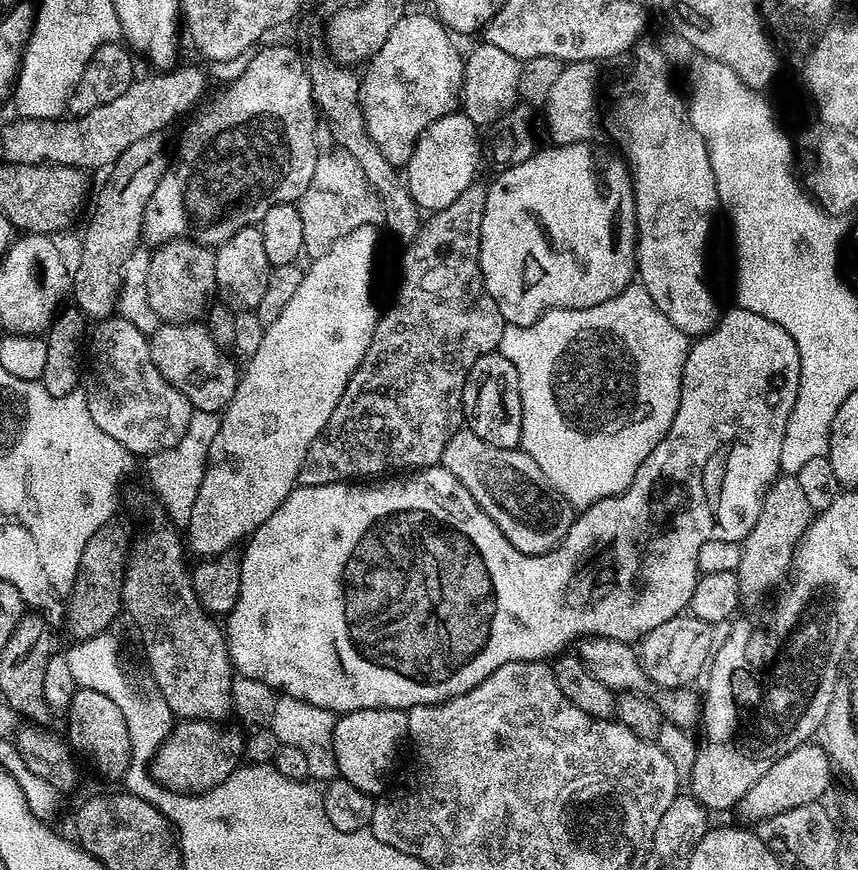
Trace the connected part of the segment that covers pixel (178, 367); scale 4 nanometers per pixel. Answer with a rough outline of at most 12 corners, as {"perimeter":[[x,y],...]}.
{"perimeter":[[203,323],[151,333],[162,378],[197,412],[223,413],[238,364]]}

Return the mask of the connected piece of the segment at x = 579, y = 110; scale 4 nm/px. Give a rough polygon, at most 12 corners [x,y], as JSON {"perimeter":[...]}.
{"perimeter":[[565,63],[544,99],[553,145],[595,141],[600,72]]}

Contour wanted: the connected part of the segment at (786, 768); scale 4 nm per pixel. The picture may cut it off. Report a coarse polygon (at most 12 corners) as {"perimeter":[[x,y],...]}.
{"perimeter":[[819,743],[778,758],[736,804],[755,826],[823,801],[834,765]]}

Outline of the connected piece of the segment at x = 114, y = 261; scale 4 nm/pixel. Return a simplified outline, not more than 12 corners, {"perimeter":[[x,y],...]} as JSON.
{"perimeter":[[147,136],[110,166],[74,268],[89,321],[117,311],[144,207],[170,163]]}

